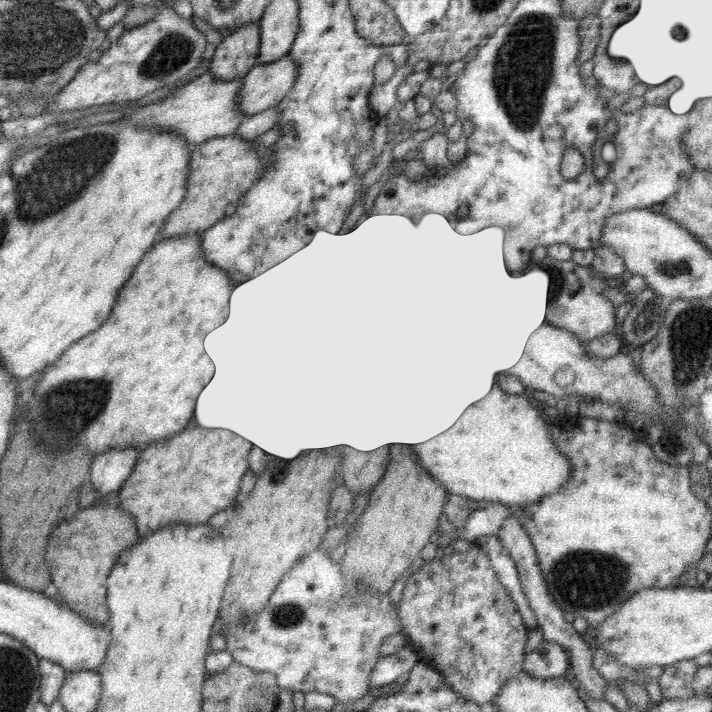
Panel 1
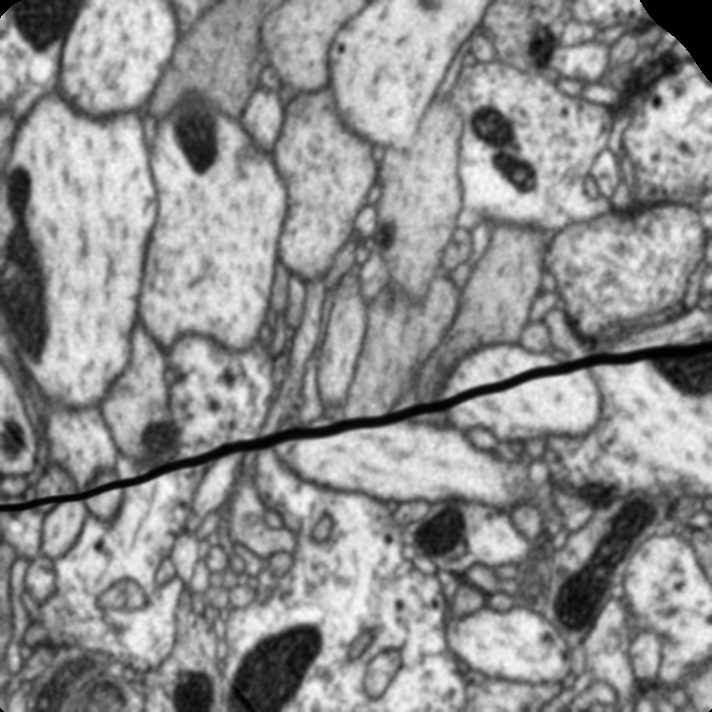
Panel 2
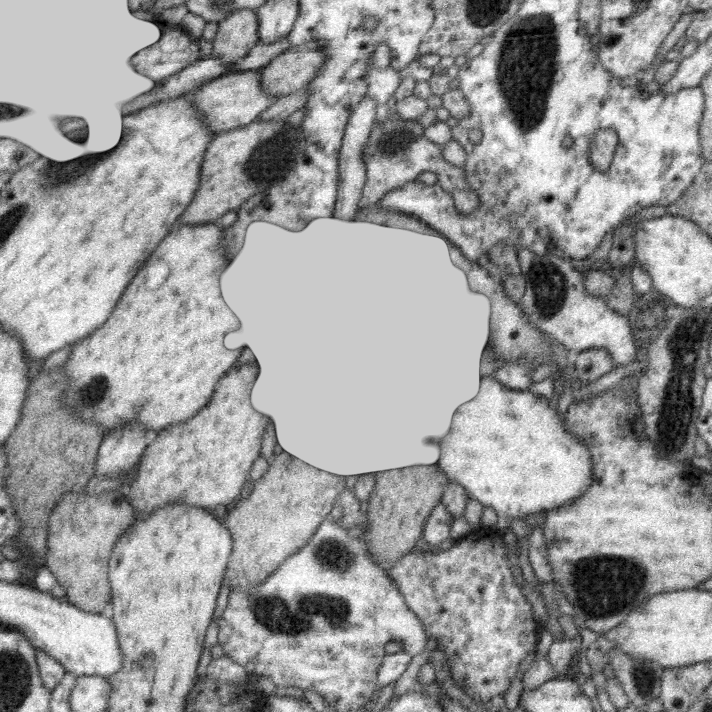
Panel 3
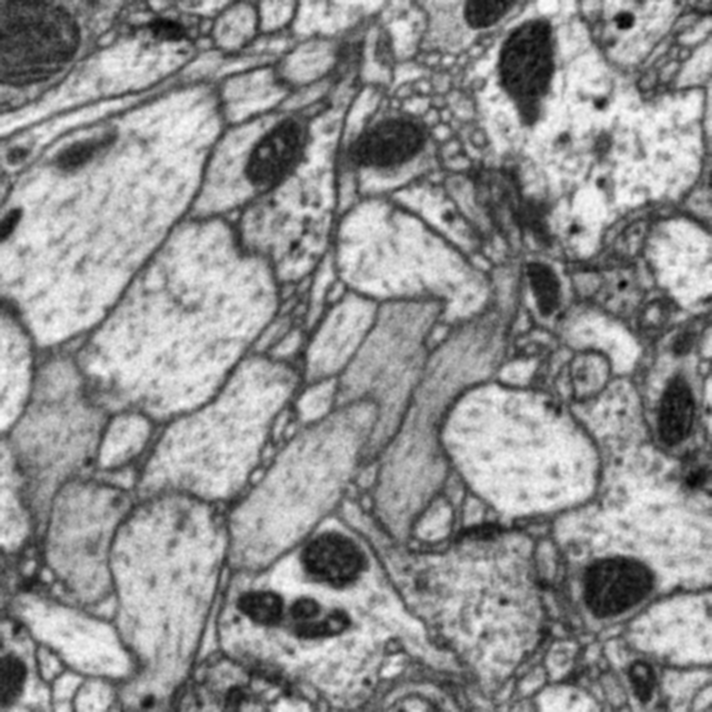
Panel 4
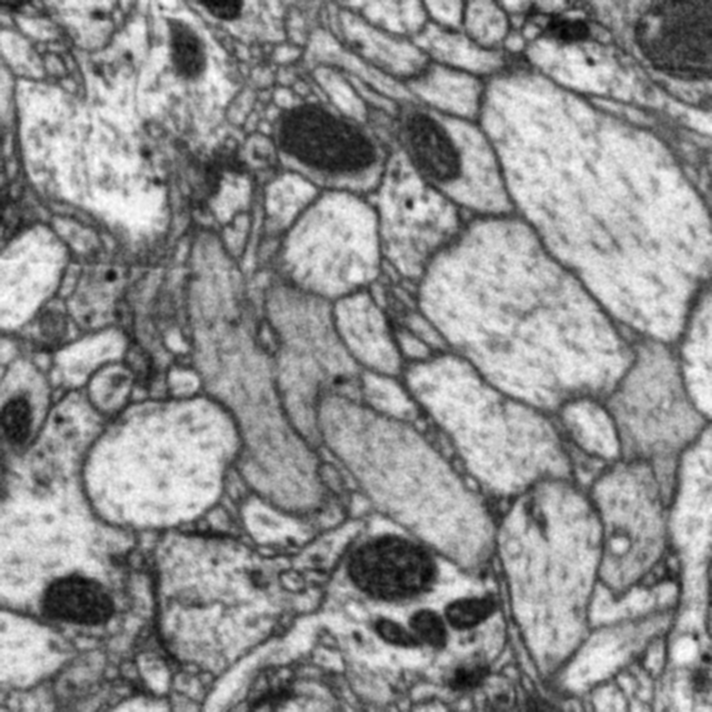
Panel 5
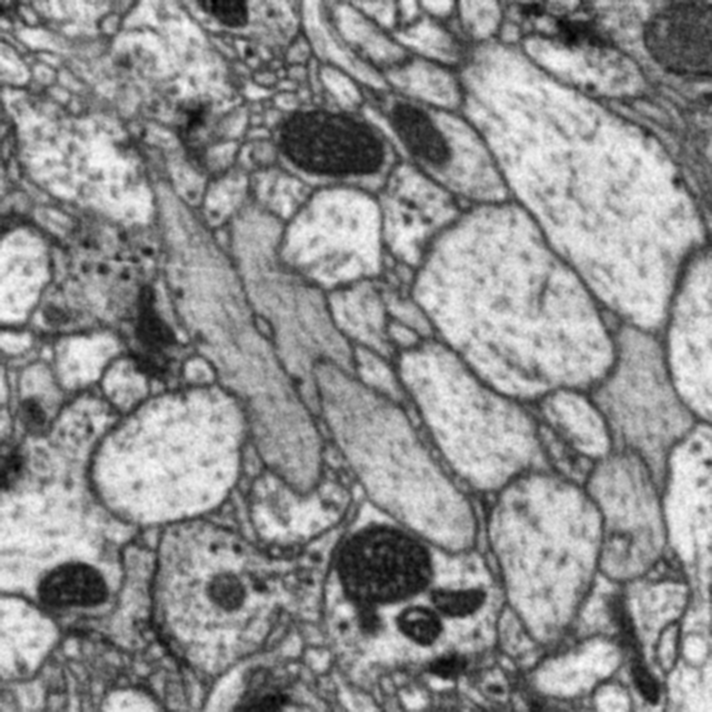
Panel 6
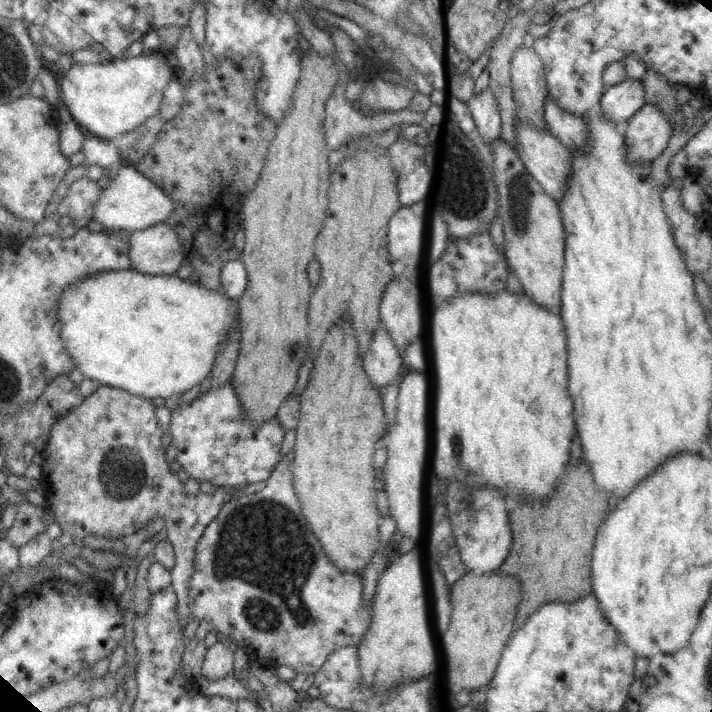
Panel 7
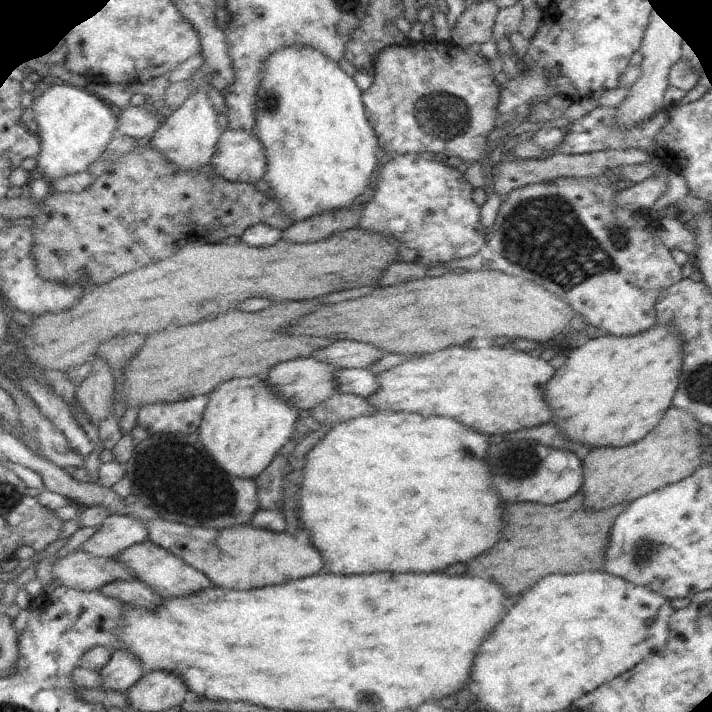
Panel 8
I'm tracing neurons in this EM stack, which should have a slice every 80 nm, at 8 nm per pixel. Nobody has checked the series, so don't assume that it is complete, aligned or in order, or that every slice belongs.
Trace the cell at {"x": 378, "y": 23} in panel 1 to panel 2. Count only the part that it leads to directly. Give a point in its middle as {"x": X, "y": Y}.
{"x": 129, "y": 595}

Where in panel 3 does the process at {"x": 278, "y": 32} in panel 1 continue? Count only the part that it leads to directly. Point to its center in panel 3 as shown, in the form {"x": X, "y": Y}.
{"x": 276, "y": 17}

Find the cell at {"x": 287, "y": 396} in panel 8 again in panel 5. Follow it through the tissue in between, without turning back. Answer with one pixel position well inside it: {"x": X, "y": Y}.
{"x": 364, "y": 329}

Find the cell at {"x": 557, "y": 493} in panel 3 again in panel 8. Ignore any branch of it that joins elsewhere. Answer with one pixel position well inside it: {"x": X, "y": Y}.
{"x": 313, "y": 118}

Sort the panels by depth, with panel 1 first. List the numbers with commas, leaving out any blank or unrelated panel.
1, 2, 3, 4, 5, 6, 7, 8

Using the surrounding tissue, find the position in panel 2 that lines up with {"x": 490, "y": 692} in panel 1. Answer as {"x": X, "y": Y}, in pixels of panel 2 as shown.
{"x": 692, "y": 227}

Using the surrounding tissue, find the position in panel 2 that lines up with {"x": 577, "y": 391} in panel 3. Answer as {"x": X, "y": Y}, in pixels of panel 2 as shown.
{"x": 535, "y": 479}

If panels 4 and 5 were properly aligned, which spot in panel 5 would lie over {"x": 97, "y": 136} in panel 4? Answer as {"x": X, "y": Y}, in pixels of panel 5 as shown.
{"x": 615, "y": 137}

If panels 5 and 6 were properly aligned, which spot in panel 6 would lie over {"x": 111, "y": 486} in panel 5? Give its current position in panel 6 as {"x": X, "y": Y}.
{"x": 132, "y": 477}

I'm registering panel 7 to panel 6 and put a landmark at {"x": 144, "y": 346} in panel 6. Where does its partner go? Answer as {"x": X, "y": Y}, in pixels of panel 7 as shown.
{"x": 200, "y": 226}

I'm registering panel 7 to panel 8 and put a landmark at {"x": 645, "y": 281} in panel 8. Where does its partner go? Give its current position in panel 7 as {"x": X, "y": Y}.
{"x": 318, "y": 638}

